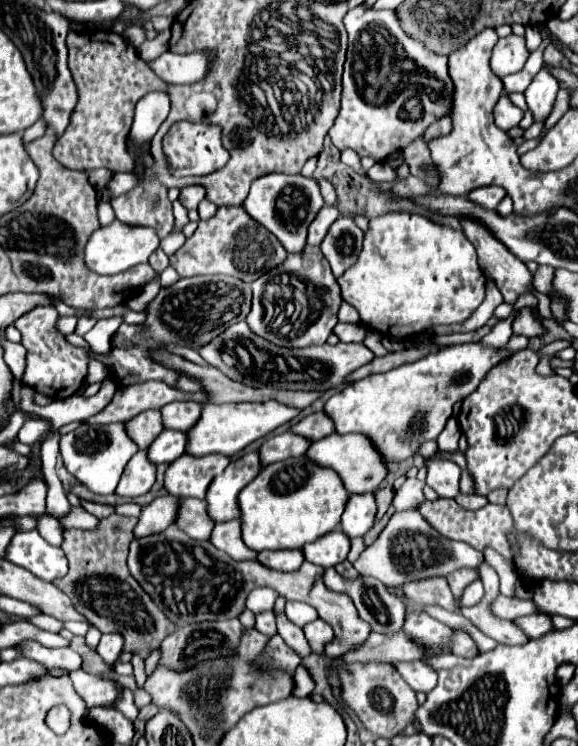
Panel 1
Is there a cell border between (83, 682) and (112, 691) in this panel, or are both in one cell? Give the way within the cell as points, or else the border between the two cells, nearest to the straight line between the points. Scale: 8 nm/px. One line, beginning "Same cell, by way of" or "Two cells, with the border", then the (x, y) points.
Same cell, by way of (98, 686)

